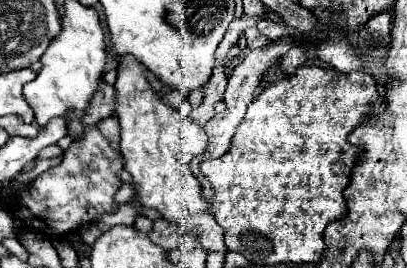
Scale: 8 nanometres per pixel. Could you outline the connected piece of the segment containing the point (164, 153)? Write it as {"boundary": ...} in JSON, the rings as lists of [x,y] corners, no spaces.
{"boundary":[[[125,54],[119,60],[115,92],[115,112],[121,122],[119,148],[125,158],[125,170],[133,176],[141,204],[157,208],[163,218],[177,222],[185,230],[199,228],[201,244],[209,252],[227,252],[223,244],[223,228],[215,224],[215,220],[205,216],[207,204],[201,194],[201,184],[189,168],[191,160],[199,156],[207,146],[207,134],[203,126],[167,104],[165,98],[151,88],[149,80],[145,78],[145,68],[137,58],[131,58],[131,54]]]}

